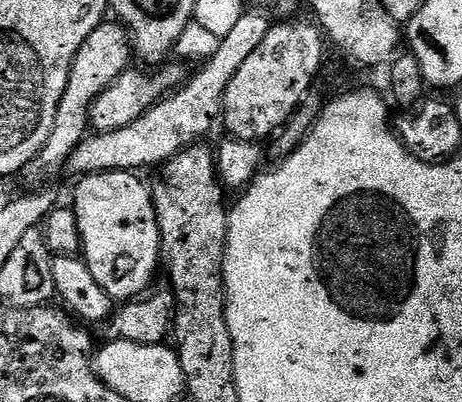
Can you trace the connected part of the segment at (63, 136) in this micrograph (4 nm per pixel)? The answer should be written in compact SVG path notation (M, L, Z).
M119 22L99 24L94 30L94 34L90 34L90 38L86 38L86 42L82 42L82 50L78 50L78 54L70 66L70 82L66 82L66 94L62 94L62 102L58 102L58 114L54 118L54 128L50 130L50 136L46 138L36 159L29 162L27 167L29 173L44 172L47 168L58 167L59 164L61 167L67 161L81 140L85 139L86 131L90 126L92 103L123 72L129 71L128 59L131 61L133 56L128 33L124 31L124 25Z

